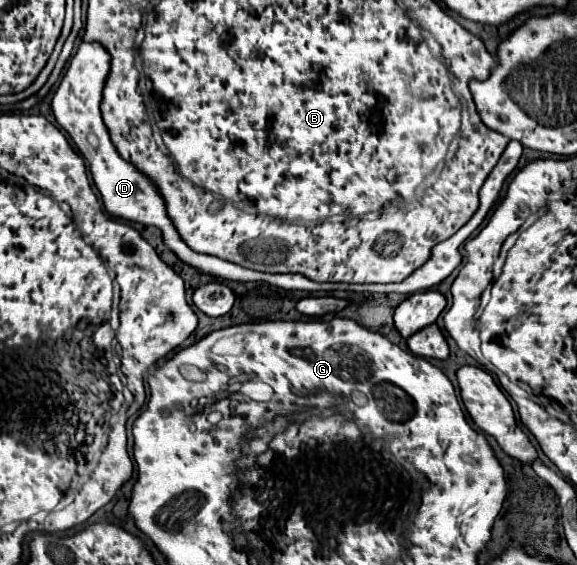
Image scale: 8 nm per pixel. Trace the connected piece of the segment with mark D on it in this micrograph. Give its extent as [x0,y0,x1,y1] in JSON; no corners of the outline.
[52,42,342,292]

